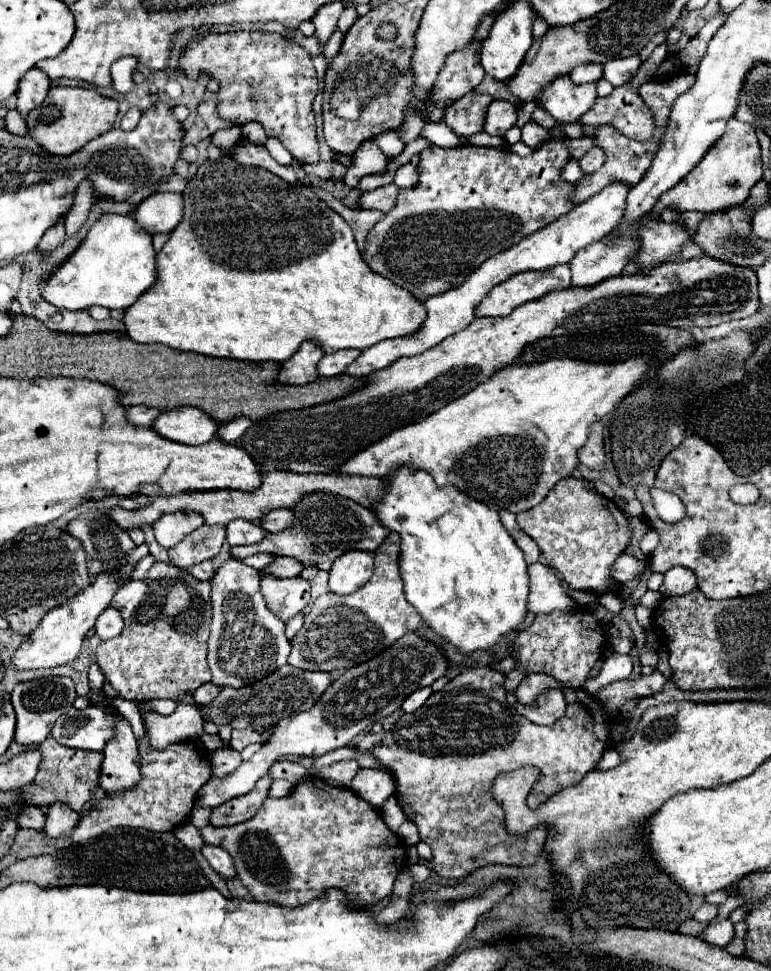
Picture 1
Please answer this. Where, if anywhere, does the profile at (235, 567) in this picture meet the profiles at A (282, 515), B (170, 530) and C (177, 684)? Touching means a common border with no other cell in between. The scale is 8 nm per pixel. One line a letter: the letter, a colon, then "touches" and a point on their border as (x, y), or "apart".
A: apart
B: apart
C: touches (209, 631)

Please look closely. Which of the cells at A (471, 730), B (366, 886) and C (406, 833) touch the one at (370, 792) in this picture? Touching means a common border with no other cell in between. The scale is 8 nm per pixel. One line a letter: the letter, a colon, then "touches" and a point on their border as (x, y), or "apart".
A: touches (392, 779)
B: touches (364, 800)
C: apart

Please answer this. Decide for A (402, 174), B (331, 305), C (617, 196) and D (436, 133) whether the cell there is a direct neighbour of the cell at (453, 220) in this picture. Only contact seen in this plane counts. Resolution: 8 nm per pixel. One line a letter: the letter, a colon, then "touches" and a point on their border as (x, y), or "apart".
A: touches (416, 182)
B: touches (388, 278)
C: touches (497, 253)
D: touches (449, 148)

